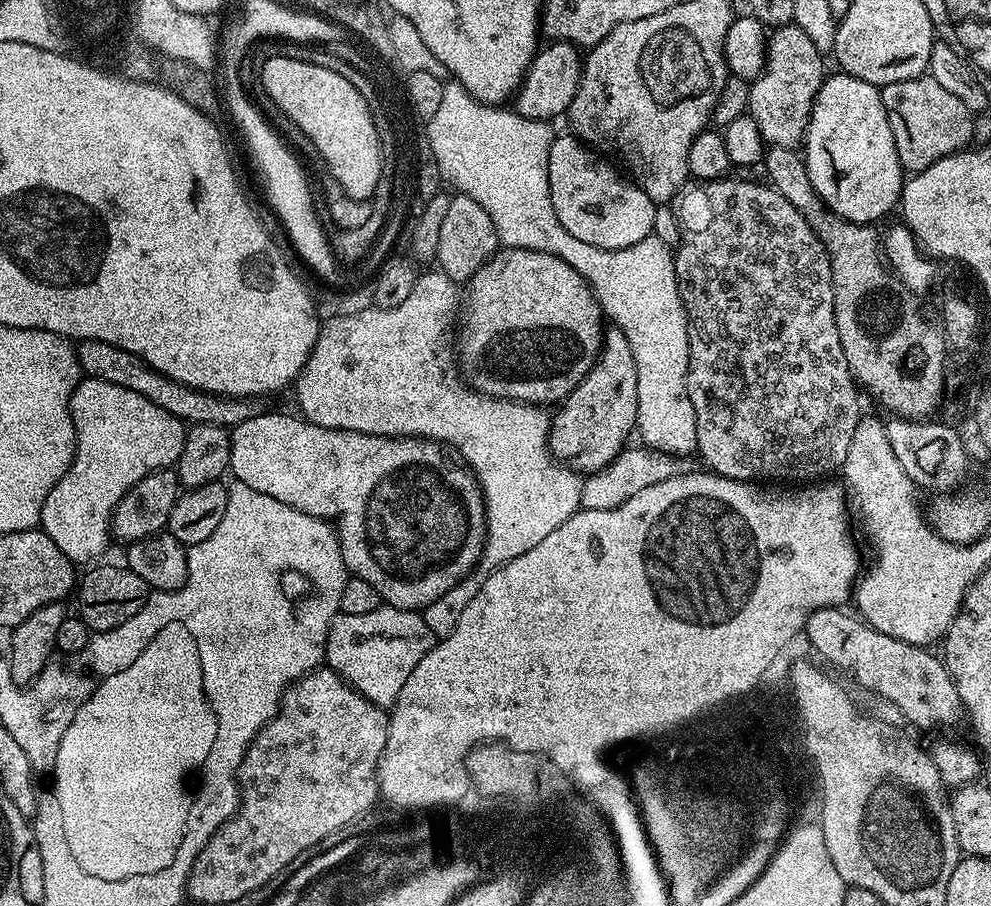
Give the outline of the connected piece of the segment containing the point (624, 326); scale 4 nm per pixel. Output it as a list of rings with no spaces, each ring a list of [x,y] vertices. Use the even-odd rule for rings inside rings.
[[[509,110],[505,116],[500,118],[500,142],[494,138],[498,136],[488,136],[490,128],[486,128],[486,136],[482,134],[470,134],[470,128],[466,130],[466,134],[442,134],[442,130],[426,130],[430,150],[434,150],[437,159],[437,170],[445,181],[450,180],[457,188],[459,195],[469,196],[474,198],[474,202],[478,202],[478,206],[482,206],[482,210],[486,210],[486,214],[490,214],[490,222],[494,222],[494,230],[496,231],[497,241],[504,248],[521,248],[522,250],[542,250],[546,254],[554,254],[558,258],[562,258],[562,262],[567,264],[572,263],[574,270],[578,270],[578,274],[582,274],[582,278],[592,288],[592,293],[596,296],[596,301],[600,303],[600,311],[609,321],[618,321],[618,327],[626,334],[626,342],[630,342],[630,350],[634,350],[634,366],[638,370],[638,386],[640,387],[640,398],[642,401],[642,428],[644,424],[644,440],[643,443],[649,448],[665,452],[671,456],[681,458],[687,457],[696,452],[696,419],[694,418],[694,406],[690,406],[690,394],[686,390],[686,374],[688,373],[688,319],[684,313],[682,306],[682,298],[678,294],[678,282],[676,281],[676,257],[673,249],[666,246],[666,242],[662,242],[654,235],[648,235],[640,242],[636,242],[632,246],[626,246],[624,249],[616,251],[604,251],[598,246],[584,244],[581,239],[574,238],[574,235],[567,232],[566,227],[558,220],[558,216],[554,210],[554,204],[551,201],[550,194],[550,178],[548,177],[547,159],[550,158],[550,148],[554,139],[553,125],[547,120],[531,120],[530,118],[522,118],[515,110]],[[596,268],[604,268],[604,276],[596,276]]]

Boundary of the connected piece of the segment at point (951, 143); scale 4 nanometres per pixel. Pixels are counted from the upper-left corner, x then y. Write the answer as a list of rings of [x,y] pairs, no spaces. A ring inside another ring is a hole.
[[[925,74],[913,80],[885,84],[880,88],[880,97],[882,106],[886,106],[886,118],[905,173],[926,170],[926,166],[969,147],[974,114],[954,94],[938,86],[932,76]]]

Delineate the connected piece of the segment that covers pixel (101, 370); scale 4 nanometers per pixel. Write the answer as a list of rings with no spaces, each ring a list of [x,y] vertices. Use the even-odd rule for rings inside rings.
[[[82,340],[75,345],[75,349],[81,373],[85,377],[126,386],[126,390],[134,390],[134,394],[142,394],[142,398],[150,398],[154,406],[162,406],[162,410],[174,414],[189,425],[213,424],[219,428],[231,430],[237,428],[242,422],[260,415],[262,411],[261,401],[256,398],[215,396],[209,392],[194,390],[190,386],[174,382],[163,376],[161,372],[155,372],[146,361],[139,360],[134,354],[118,346],[110,346],[110,342]]]

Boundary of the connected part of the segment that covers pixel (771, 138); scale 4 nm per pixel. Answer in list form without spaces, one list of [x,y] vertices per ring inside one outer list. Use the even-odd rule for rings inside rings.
[[[794,22],[771,29],[768,38],[768,60],[764,73],[750,84],[747,115],[758,122],[760,139],[768,146],[790,146],[799,149],[810,122],[814,98],[826,79],[825,53],[810,42],[806,32]]]

